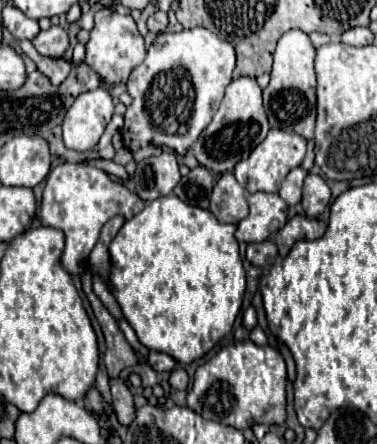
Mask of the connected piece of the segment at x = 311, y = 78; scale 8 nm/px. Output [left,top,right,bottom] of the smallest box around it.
[264,30,316,140]

